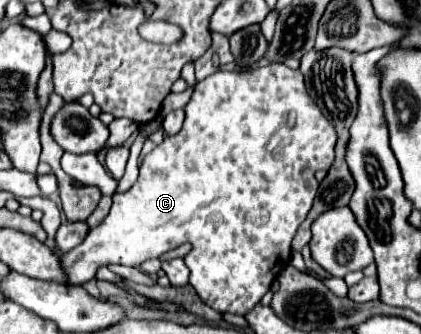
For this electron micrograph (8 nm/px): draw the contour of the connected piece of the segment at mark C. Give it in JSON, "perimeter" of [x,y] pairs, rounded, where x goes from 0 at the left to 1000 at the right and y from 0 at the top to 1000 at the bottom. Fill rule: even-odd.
{"perimeter":[[[646,189],[632,201],[613,201],[594,219],[570,219],[570,213],[513,213],[508,225],[489,231],[485,243],[470,243],[456,278],[451,308],[442,314],[442,362],[437,380],[423,404],[413,410],[394,410],[390,428],[371,434],[352,464],[342,464],[337,494],[333,494],[333,524],[328,542],[314,554],[309,572],[271,584],[271,608],[266,626],[257,638],[257,650],[228,674],[214,680],[200,722],[166,746],[162,757],[143,763],[147,781],[147,805],[157,817],[157,853],[204,853],[214,835],[228,829],[228,811],[238,799],[257,799],[257,793],[299,793],[299,799],[333,799],[347,775],[361,769],[380,769],[390,751],[404,751],[432,728],[451,728],[456,751],[437,769],[442,799],[451,805],[451,853],[466,865],[466,877],[475,883],[475,895],[499,913],[504,925],[532,937],[561,937],[561,943],[580,943],[584,925],[599,925],[599,913],[618,907],[618,895],[627,889],[627,877],[641,865],[641,853],[651,847],[651,835],[660,829],[660,817],[689,787],[689,728],[694,710],[703,698],[703,686],[713,680],[713,668],[727,656],[751,566],[755,566],[755,542],[746,530],[746,518],[755,506],[784,506],[789,482],[793,482],[793,434],[798,434],[798,398],[789,368],[765,344],[760,320],[736,296],[736,284],[727,278],[722,260],[722,231],[713,213],[698,213],[689,201],[679,201],[675,189]]]}

